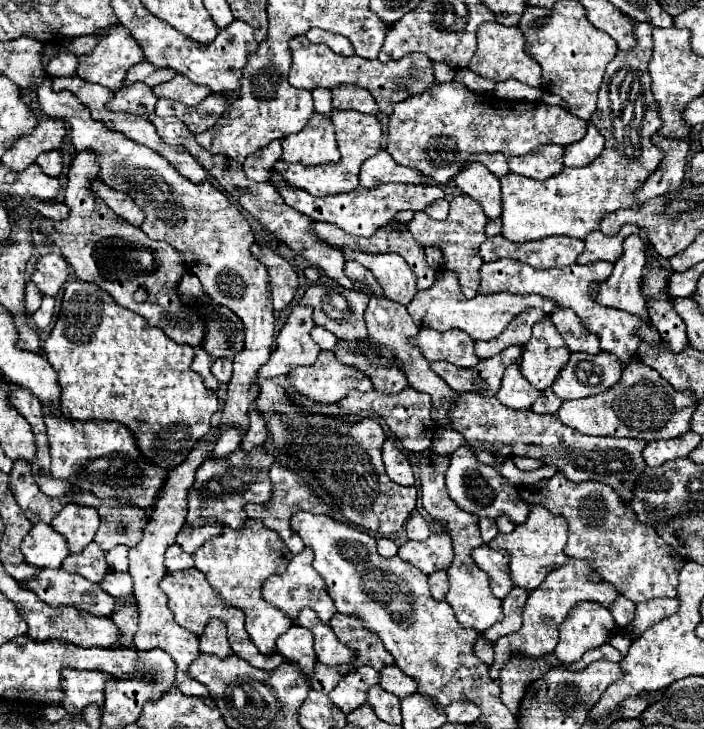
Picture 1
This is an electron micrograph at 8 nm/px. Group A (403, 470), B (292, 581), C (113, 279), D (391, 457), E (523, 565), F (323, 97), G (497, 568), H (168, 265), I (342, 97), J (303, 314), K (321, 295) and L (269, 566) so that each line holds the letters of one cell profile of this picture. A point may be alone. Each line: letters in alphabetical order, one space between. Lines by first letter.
A D
B
C H
E
F
G
I
J
K
L

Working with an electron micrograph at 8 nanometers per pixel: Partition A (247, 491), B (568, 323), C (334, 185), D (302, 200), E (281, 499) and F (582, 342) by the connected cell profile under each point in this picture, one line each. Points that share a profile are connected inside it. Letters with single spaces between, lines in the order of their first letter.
A
B F
C
D
E

